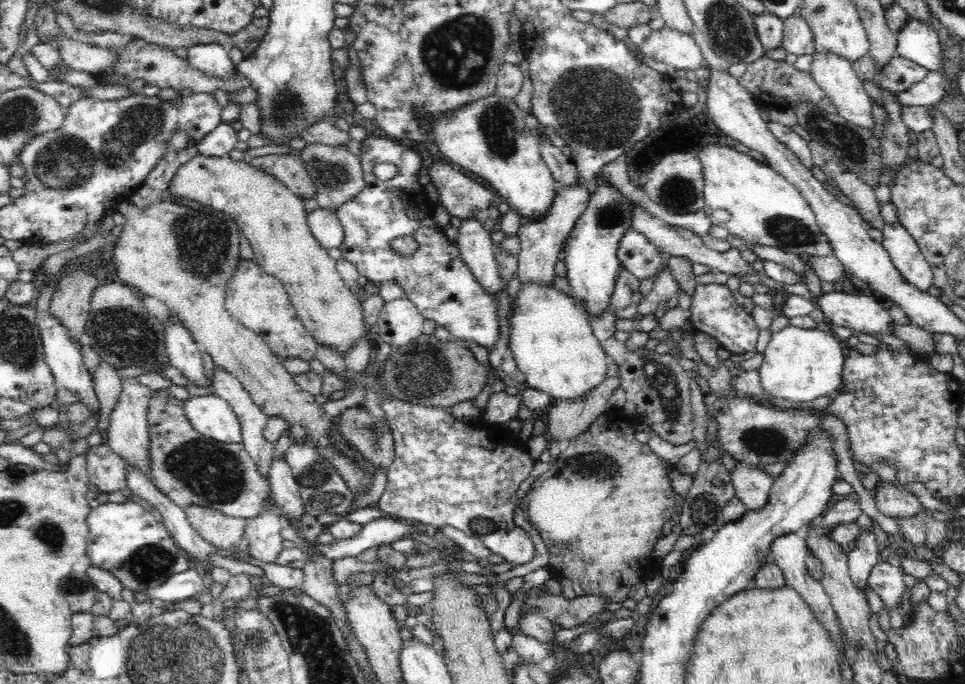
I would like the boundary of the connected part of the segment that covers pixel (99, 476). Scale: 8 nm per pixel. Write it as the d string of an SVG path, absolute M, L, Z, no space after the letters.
M105 442L90 448L86 453L86 462L90 483L98 487L99 493L109 494L129 486L125 461Z

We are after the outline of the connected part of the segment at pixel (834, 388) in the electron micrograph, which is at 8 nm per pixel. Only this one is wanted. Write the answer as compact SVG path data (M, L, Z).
M788 325L780 332L772 332L772 340L764 350L764 364L760 366L764 391L794 404L833 396L843 386L846 351L845 343L821 326L806 329Z

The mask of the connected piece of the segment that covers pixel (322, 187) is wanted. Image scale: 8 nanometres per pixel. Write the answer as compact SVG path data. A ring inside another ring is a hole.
M308 143L306 148L299 151L298 156L305 163L310 178L313 178L317 190L315 198L322 208L336 212L341 204L352 200L366 186L361 159L356 154L352 154L347 146L331 148L324 144Z

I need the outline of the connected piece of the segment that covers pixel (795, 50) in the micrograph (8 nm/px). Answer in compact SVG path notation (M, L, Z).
M793 15L785 19L783 30L781 47L786 52L796 54L796 56L804 56L804 54L812 54L815 51L814 33L803 17Z

